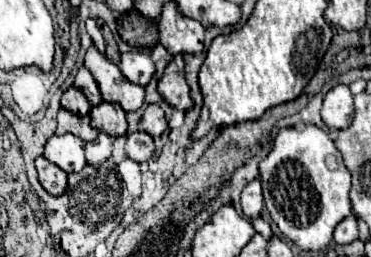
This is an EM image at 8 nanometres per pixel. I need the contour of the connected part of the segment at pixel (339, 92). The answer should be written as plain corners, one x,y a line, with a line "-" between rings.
337,85
325,95
321,117
331,131
349,127
353,121
353,95
347,85

